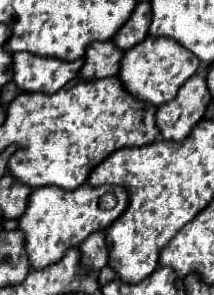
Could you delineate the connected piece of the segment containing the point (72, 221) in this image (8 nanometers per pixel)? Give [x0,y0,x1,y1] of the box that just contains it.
[19,186,129,270]

